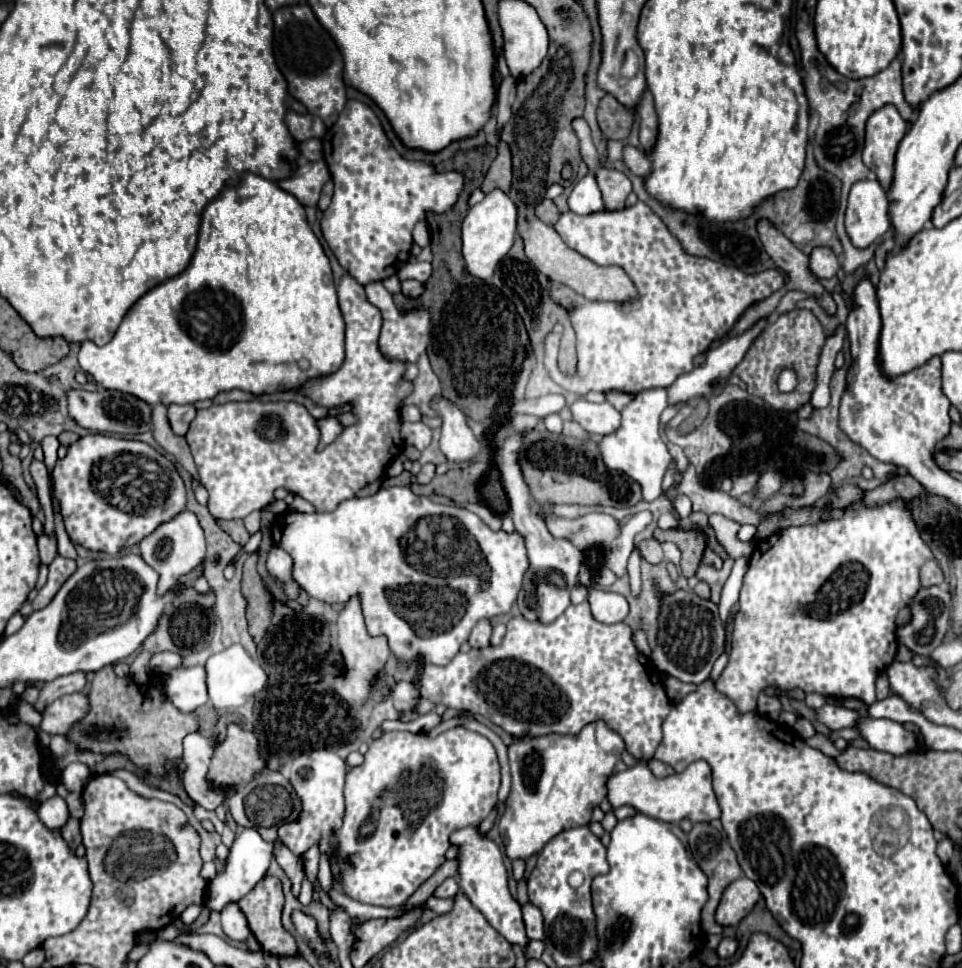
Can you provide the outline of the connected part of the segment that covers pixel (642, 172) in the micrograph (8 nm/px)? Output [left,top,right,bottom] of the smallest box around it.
[624,146,650,176]

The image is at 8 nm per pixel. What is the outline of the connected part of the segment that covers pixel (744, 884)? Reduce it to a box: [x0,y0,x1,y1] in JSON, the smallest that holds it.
[716,876,760,926]

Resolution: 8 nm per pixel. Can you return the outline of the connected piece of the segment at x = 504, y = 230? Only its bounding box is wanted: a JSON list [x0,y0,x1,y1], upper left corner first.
[462,188,518,280]

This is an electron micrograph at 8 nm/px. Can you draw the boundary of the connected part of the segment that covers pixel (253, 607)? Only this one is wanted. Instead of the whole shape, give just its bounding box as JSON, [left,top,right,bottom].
[242,554,272,642]

